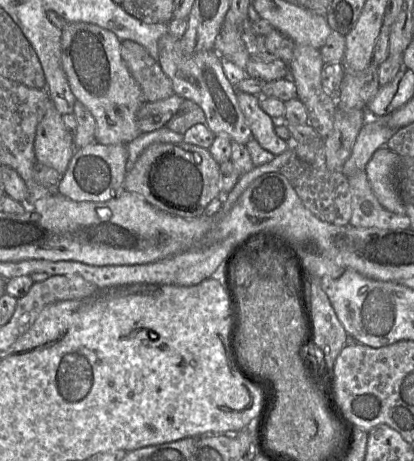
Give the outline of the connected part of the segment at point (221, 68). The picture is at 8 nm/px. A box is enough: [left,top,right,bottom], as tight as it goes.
[157,33,253,145]

